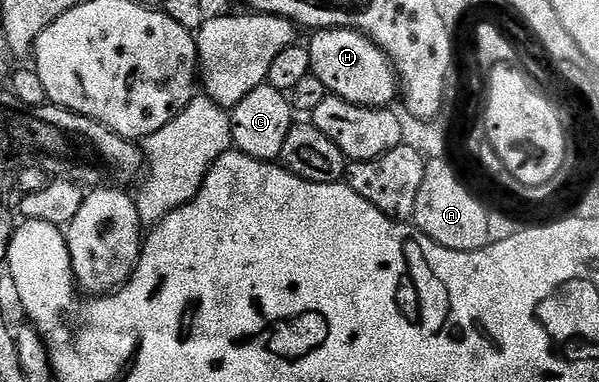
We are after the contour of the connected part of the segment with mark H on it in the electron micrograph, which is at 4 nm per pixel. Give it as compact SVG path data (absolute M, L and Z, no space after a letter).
M331 28L319 30L313 35L314 39L308 42L310 51L310 72L320 76L324 88L333 97L343 98L352 104L361 106L381 106L383 108L393 107L400 94L398 75L394 73L389 58L370 38L365 38L358 30L347 30L345 28Z

